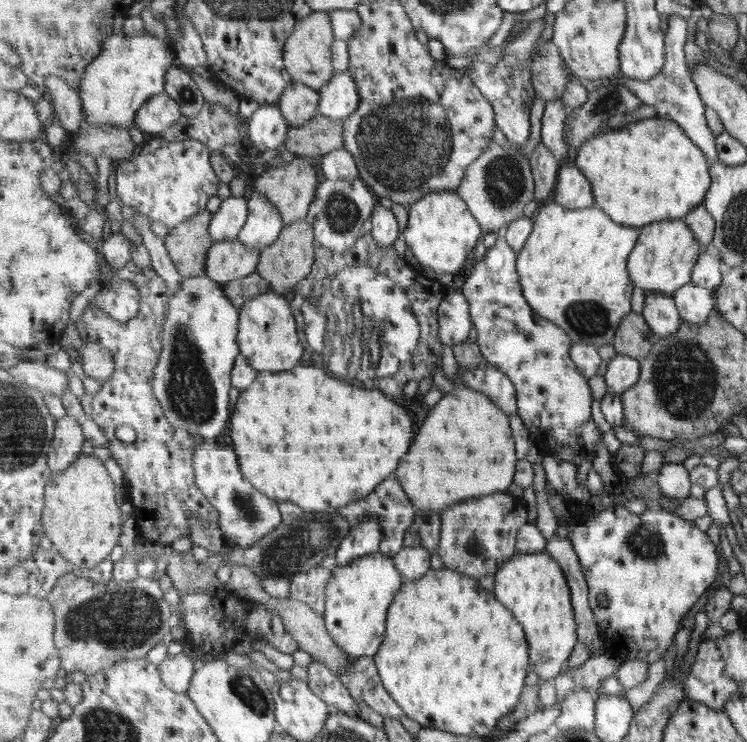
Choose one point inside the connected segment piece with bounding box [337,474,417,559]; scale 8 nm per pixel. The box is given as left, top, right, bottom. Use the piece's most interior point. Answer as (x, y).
(390, 503)

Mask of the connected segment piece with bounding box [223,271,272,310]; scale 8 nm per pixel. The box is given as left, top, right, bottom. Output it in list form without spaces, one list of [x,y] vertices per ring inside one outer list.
[[[256,271],[249,277],[229,282],[223,286],[225,295],[239,310],[251,299],[271,292],[270,283]]]

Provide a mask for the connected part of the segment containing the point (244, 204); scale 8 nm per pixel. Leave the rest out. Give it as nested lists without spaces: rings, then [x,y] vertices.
[[[232,195],[223,200],[210,224],[210,233],[215,241],[238,238],[249,218],[249,199]]]

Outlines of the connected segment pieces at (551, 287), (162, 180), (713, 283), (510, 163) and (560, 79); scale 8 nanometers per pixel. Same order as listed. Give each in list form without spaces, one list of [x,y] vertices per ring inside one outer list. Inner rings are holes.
[[[549,203],[538,209],[532,233],[518,254],[517,270],[528,304],[542,318],[556,323],[572,338],[573,344],[597,348],[614,342],[617,329],[631,311],[634,283],[629,277],[629,255],[636,248],[640,229],[613,222],[597,204],[571,210],[559,203]]]
[[[160,136],[140,146],[139,152],[131,158],[121,160],[116,169],[116,194],[122,203],[143,212],[158,228],[165,231],[207,209],[209,200],[219,192],[219,181],[212,165],[212,150],[205,143],[195,139],[171,141]]]
[[[711,244],[696,262],[692,282],[696,286],[716,291],[723,281],[725,269],[718,249]]]
[[[496,142],[481,154],[466,170],[462,183],[457,188],[461,198],[468,203],[473,216],[480,222],[484,234],[496,233],[499,228],[509,226],[523,217],[531,200],[535,200],[535,180],[531,172],[531,156],[519,152],[518,145],[510,142],[509,148],[502,148]]]
[[[546,41],[539,45],[539,55],[533,60],[532,84],[538,98],[548,102],[559,100],[570,84],[569,71],[557,43]]]

